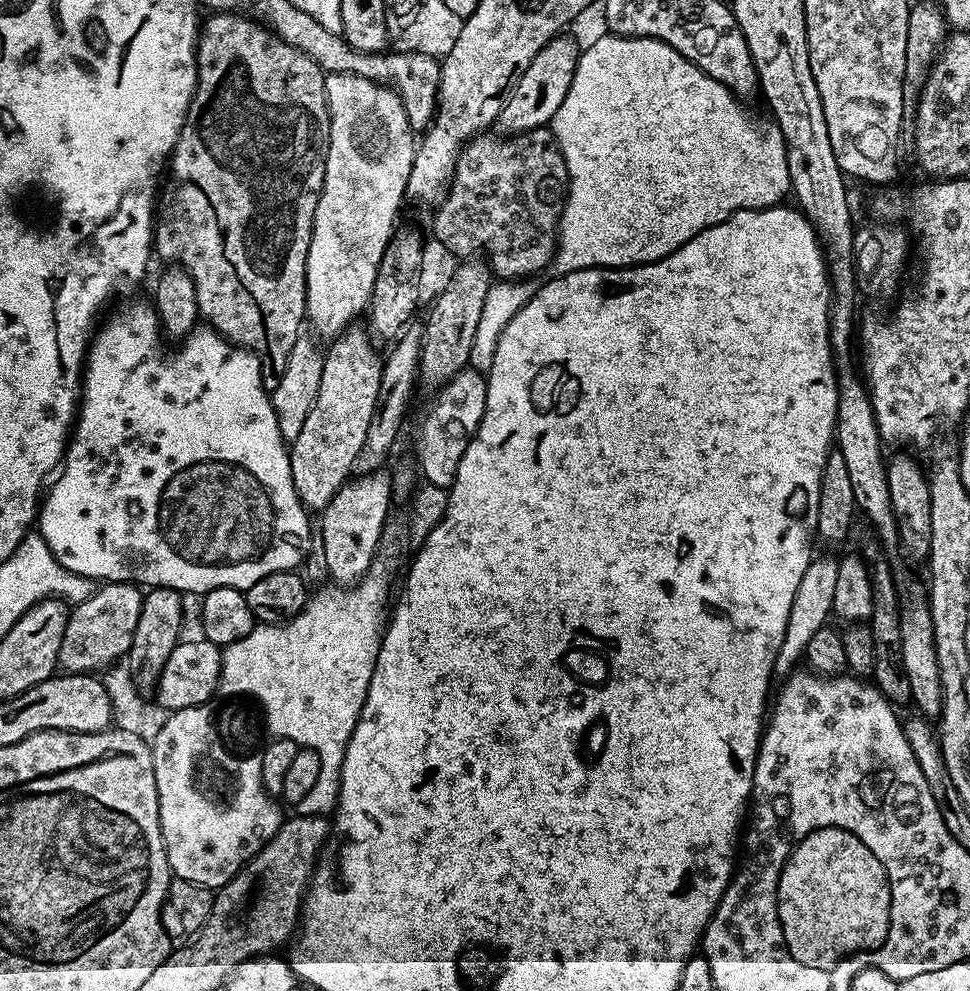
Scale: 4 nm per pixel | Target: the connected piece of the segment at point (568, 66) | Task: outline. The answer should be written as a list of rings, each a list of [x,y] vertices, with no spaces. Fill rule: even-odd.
[[[561,34],[546,42],[546,46],[542,46],[542,50],[534,54],[534,62],[526,66],[526,74],[518,78],[518,86],[514,86],[509,94],[506,106],[502,106],[499,131],[504,134],[519,134],[551,125],[558,106],[562,106],[562,98],[566,98],[566,90],[570,90],[581,51],[581,45],[576,45],[568,34]]]

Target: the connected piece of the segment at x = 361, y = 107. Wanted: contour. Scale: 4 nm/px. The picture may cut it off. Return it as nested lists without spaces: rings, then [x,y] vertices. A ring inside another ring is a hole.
[[[329,72],[324,77],[324,85],[330,114],[330,138],[324,185],[314,210],[314,226],[306,262],[306,320],[309,325],[312,323],[311,331],[321,341],[331,342],[355,321],[352,319],[360,311],[363,313],[369,307],[382,254],[397,227],[396,215],[400,212],[400,204],[405,203],[404,191],[418,140],[408,124],[400,96],[391,87],[376,84],[353,72]]]

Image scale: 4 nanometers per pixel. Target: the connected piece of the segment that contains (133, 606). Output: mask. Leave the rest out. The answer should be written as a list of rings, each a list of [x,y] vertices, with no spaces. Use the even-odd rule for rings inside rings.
[[[129,581],[103,583],[93,591],[90,599],[69,611],[66,631],[59,647],[59,667],[68,674],[92,674],[113,665],[119,657],[125,657],[133,642],[143,601],[143,591]]]

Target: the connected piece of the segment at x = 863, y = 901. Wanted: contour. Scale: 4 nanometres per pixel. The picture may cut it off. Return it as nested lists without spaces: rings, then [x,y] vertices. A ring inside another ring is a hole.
[[[819,828],[818,830],[814,830],[806,838],[796,843],[791,854],[788,856],[788,861],[784,864],[784,869],[780,875],[776,905],[778,906],[780,925],[784,931],[784,946],[795,960],[802,962],[806,966],[814,967],[818,970],[830,970],[831,968],[835,968],[837,964],[852,958],[848,956],[856,956],[859,952],[861,952],[861,954],[867,954],[882,947],[888,937],[891,901],[890,882],[888,881],[886,870],[882,864],[878,862],[878,858],[874,858],[874,854],[870,854],[868,847],[865,846],[853,832],[846,832],[841,828]]]

